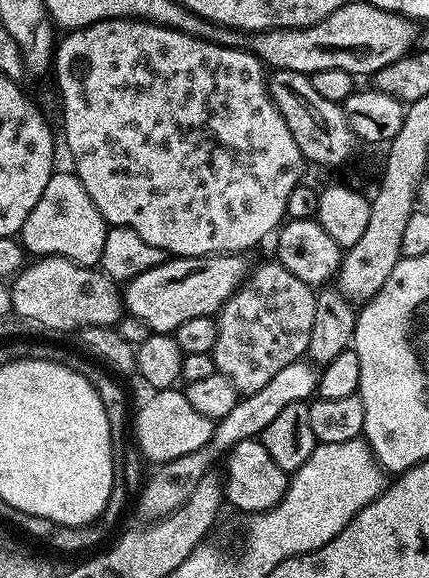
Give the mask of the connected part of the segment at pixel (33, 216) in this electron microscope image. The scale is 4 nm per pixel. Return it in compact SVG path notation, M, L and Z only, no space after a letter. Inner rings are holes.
M56 169L53 170L50 181L46 181L46 189L42 192L42 197L38 197L38 205L30 209L30 217L26 217L18 239L29 256L57 255L74 261L79 267L96 267L102 257L102 248L106 246L106 233L109 226L110 224L102 217L102 213L98 213L94 201L90 201L90 193L86 193L80 178L71 170Z

